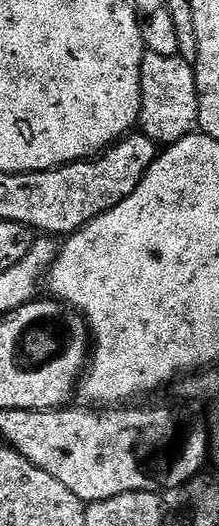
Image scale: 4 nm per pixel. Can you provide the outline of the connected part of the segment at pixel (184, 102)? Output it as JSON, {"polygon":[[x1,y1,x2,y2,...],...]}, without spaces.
{"polygon":[[149,52,143,54,143,62,139,68,141,103,137,125,150,141,179,143,196,128,199,96,195,70,190,60,182,59,187,60,179,55,157,55]]}

